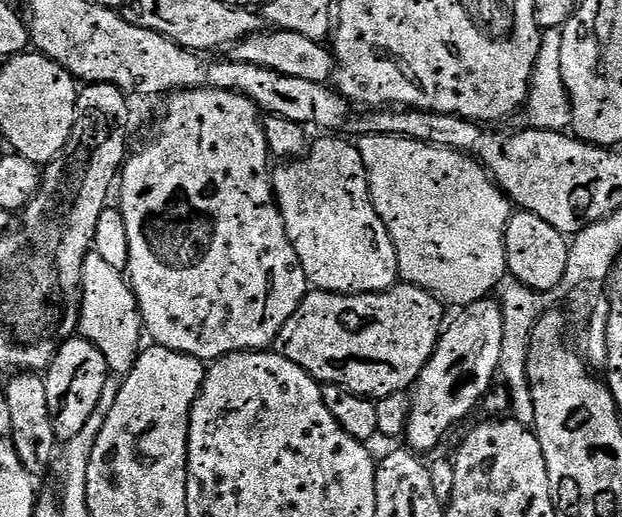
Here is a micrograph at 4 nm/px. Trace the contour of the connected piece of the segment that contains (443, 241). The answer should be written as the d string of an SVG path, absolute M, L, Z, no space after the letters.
M359 137L357 144L367 168L375 210L381 223L385 223L397 251L400 278L406 284L429 291L444 303L452 301L460 307L490 298L508 276L505 235L513 216L512 202L492 181L491 174L478 160L454 149L438 149L436 145L417 143L404 137Z

